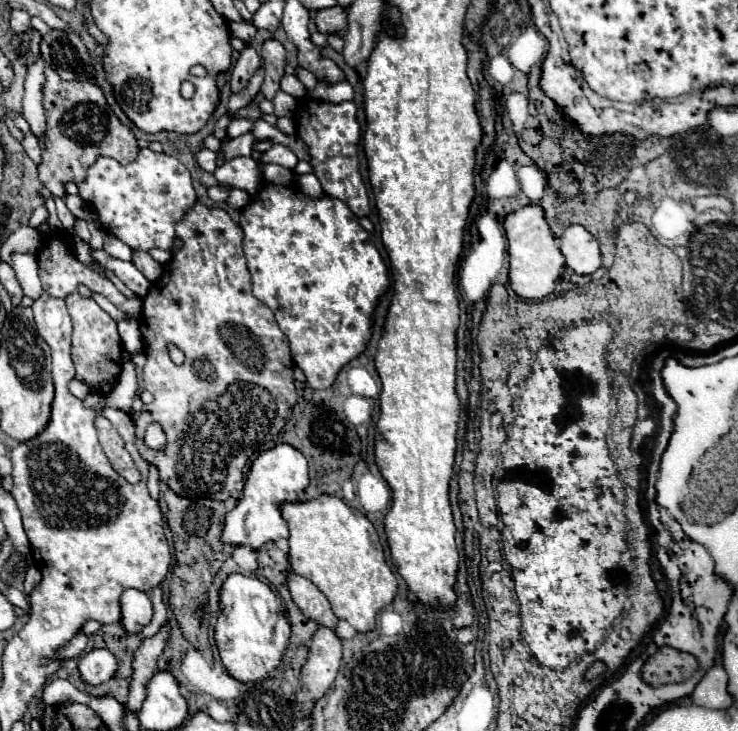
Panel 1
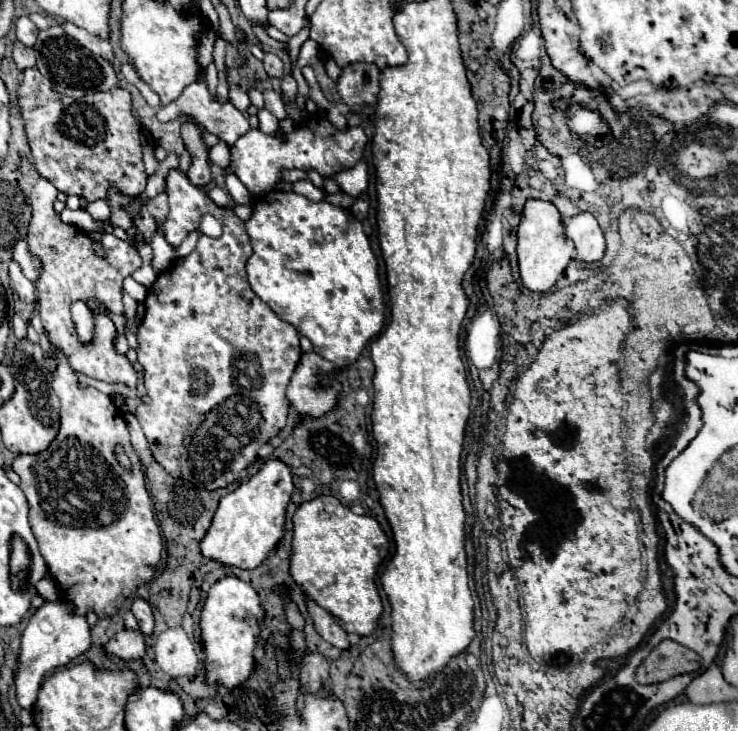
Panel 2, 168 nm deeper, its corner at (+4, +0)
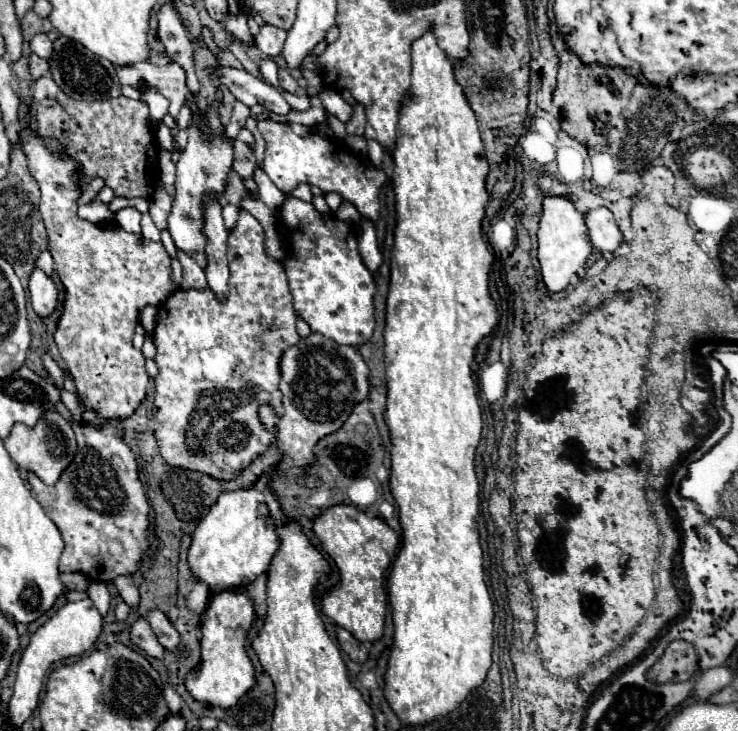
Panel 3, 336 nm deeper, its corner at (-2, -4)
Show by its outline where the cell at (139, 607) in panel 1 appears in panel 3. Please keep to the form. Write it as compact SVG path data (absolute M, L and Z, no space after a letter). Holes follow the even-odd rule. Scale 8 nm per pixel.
M154 609L154 611L150 611L146 615L146 619L152 625L152 631L156 633L156 637L158 637L158 641L160 641L162 647L172 649L172 647L176 647L176 643L180 643L180 635L176 633L176 629L172 627L170 619L162 611Z

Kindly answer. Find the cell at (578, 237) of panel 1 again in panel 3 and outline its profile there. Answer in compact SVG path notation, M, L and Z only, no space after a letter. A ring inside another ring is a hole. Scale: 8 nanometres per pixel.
M604 207L592 209L586 213L586 227L588 227L588 237L592 247L600 253L606 253L606 251L612 253L622 243L620 229L612 213Z

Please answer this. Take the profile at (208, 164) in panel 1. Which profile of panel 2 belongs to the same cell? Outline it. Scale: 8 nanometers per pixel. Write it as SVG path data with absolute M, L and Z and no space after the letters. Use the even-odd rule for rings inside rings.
M218 141L210 149L210 161L216 163L218 167L228 167L230 165L230 145L224 141Z

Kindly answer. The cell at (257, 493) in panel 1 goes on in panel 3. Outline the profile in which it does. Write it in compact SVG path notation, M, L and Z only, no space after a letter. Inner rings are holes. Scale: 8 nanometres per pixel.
M238 489L222 493L210 513L198 523L192 545L188 551L188 563L196 579L206 581L212 591L224 591L232 587L250 585L260 573L268 571L272 557L280 549L278 527L284 525L284 511L274 491ZM258 505L268 507L268 515L258 513Z

